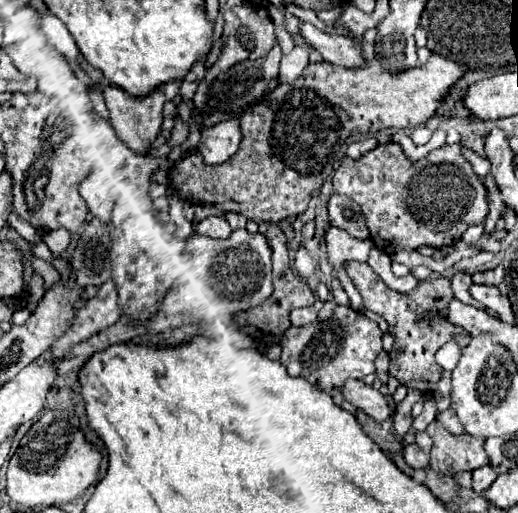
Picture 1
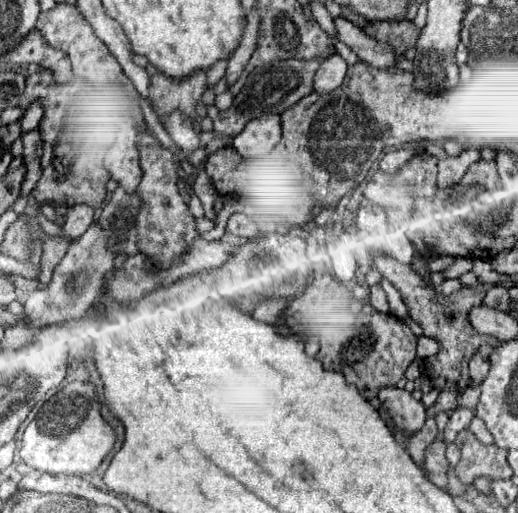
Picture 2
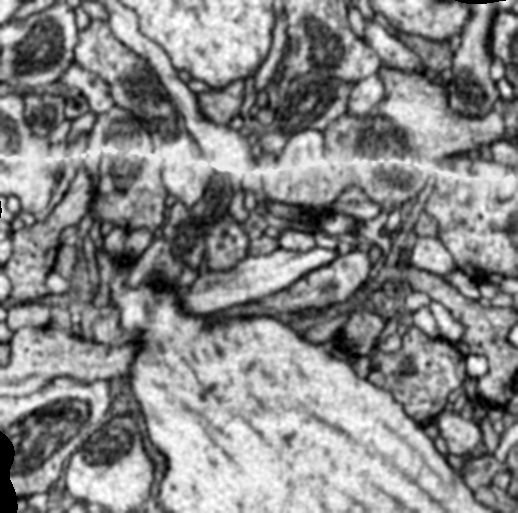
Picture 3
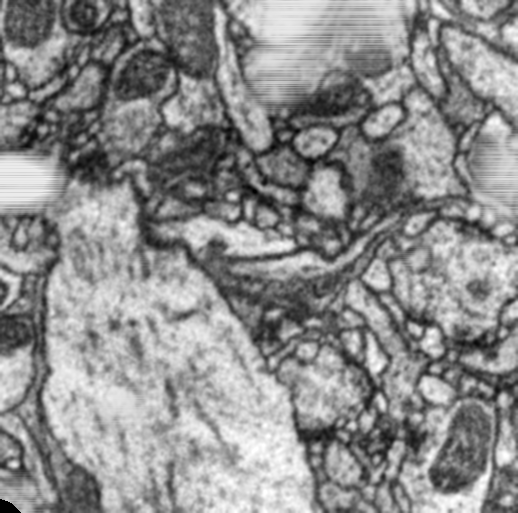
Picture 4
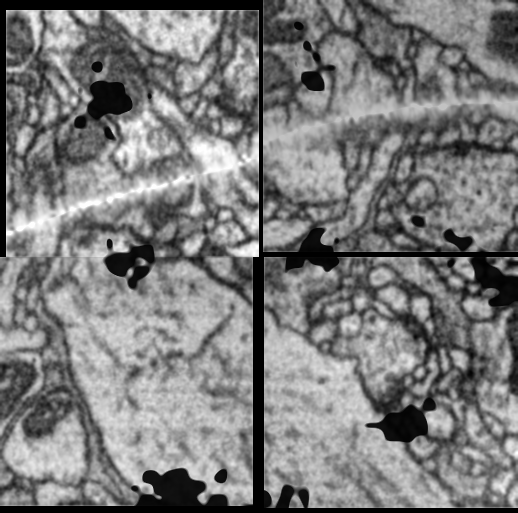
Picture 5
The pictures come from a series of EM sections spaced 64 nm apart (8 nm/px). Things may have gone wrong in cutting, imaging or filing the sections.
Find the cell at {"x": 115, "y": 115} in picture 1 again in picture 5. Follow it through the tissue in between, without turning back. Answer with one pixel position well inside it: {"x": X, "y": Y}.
{"x": 189, "y": 78}

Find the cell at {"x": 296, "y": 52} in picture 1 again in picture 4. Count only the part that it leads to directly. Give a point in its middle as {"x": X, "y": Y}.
{"x": 378, "y": 125}

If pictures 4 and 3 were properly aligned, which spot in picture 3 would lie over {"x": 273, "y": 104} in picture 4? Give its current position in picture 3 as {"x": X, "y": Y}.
{"x": 251, "y": 130}

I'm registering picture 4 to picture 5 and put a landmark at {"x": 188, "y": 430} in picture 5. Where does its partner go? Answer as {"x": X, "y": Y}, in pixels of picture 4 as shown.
{"x": 126, "y": 401}

